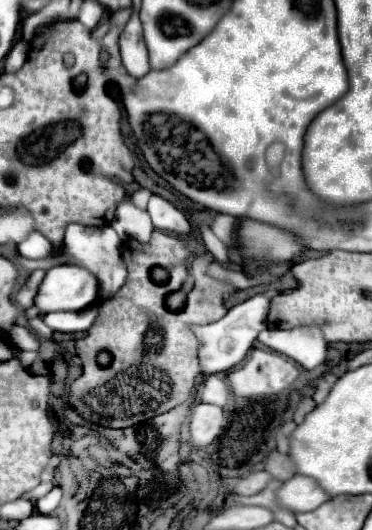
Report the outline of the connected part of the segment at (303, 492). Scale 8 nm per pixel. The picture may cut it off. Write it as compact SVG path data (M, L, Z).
M295 475L293 479L285 481L283 487L277 491L277 497L279 505L293 513L313 511L331 499L331 495L323 491L315 479L309 479L305 475Z

